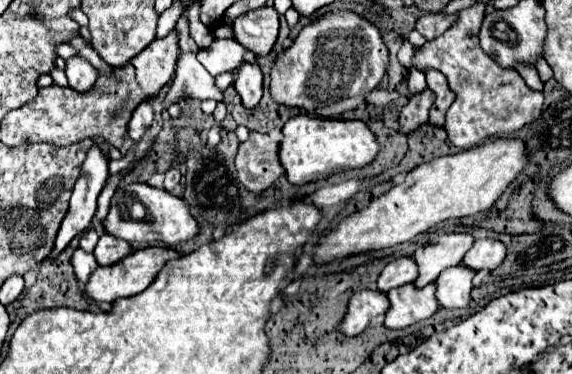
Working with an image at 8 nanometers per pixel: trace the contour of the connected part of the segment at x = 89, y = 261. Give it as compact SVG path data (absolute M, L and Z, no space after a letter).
M75 249L73 257L71 257L71 265L73 265L73 271L75 271L77 279L81 283L85 283L85 279L89 279L89 275L95 271L97 261L95 261L93 253L83 253L81 249Z

